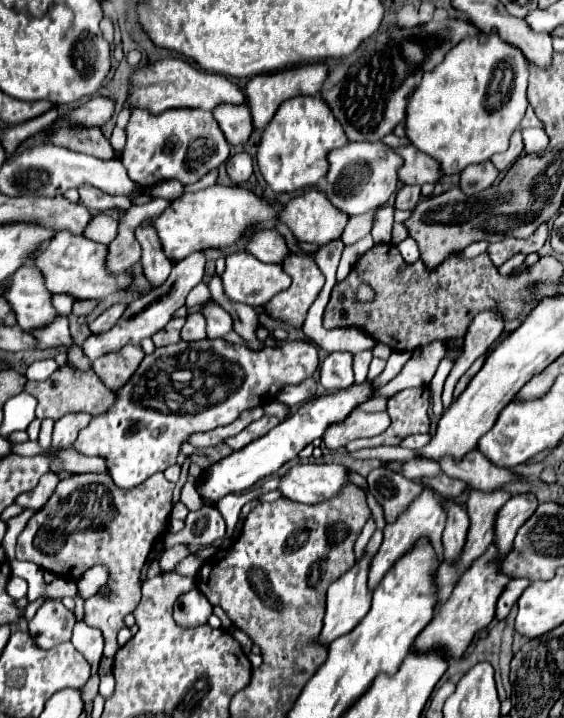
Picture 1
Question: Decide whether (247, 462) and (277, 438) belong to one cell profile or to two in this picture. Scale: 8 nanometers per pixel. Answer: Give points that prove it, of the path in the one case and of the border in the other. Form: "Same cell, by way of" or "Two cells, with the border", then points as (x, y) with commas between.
Same cell, by way of (267, 455)

